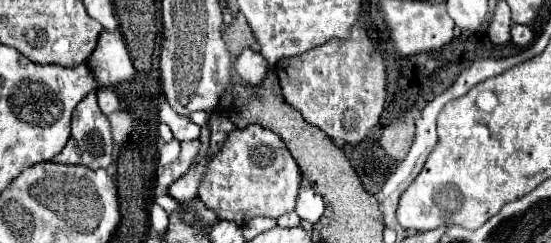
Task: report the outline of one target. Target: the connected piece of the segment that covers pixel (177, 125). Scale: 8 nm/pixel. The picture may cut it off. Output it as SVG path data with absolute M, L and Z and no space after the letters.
M160 99L160 121L168 123L172 127L172 133L178 141L182 139L196 139L200 135L200 127L194 125L188 117L178 115L176 111L172 111L172 107L166 103L166 99Z

